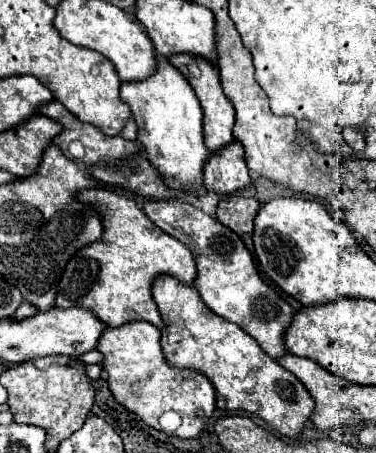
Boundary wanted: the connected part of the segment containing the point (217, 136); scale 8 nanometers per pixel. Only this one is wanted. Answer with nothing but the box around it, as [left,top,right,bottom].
[169,55,235,151]

